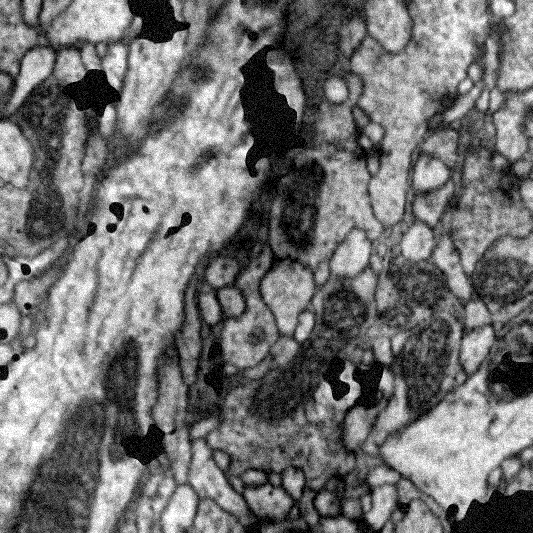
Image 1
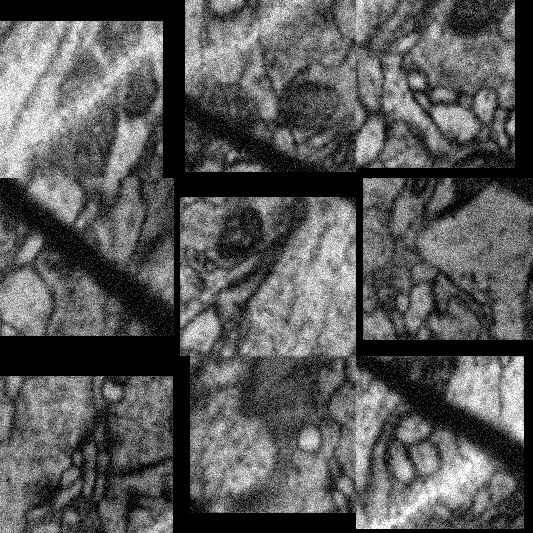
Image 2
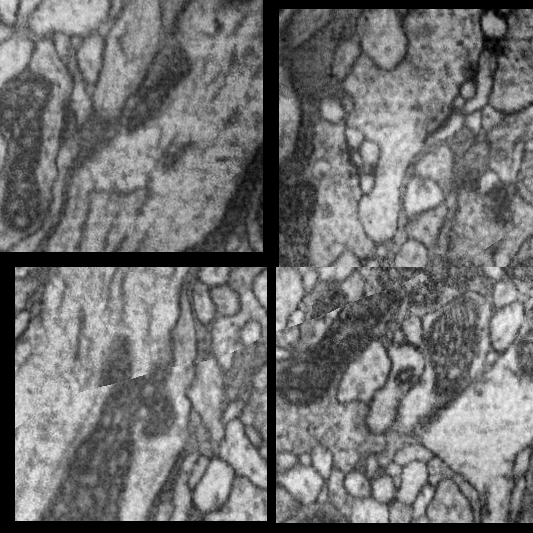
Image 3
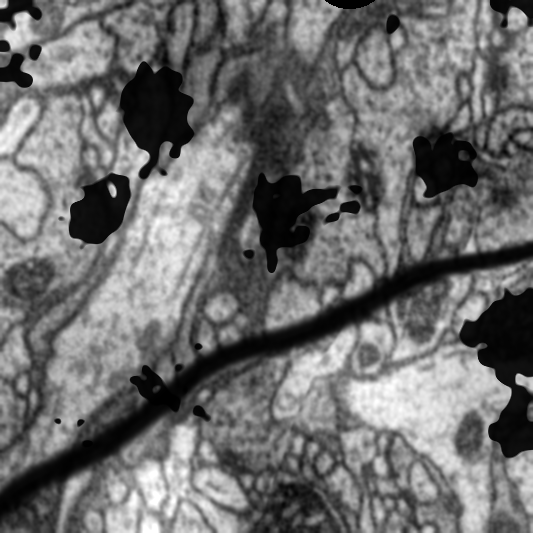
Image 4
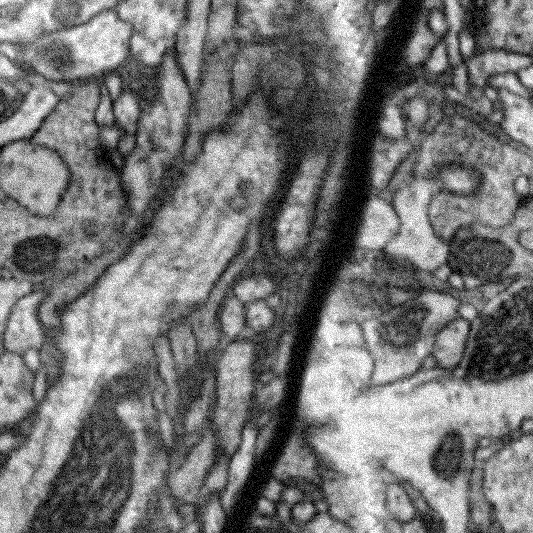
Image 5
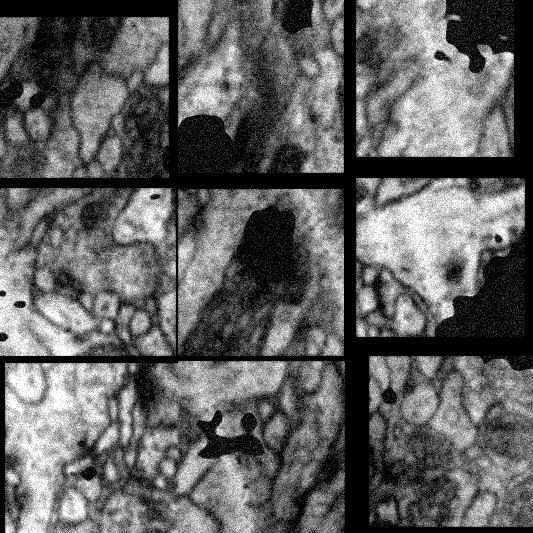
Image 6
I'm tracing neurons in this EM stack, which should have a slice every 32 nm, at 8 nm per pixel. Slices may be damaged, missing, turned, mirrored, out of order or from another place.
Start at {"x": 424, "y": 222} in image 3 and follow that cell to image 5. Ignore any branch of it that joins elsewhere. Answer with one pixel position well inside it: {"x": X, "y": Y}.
{"x": 382, "y": 154}

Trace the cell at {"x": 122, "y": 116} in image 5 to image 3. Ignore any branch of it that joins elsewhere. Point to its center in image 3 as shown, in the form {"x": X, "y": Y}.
{"x": 89, "y": 55}

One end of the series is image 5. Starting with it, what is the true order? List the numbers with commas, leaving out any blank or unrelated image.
5, 4, 6, 2, 1, 3

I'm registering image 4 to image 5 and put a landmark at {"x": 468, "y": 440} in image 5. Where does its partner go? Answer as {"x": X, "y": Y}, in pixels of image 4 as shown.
{"x": 487, "y": 418}

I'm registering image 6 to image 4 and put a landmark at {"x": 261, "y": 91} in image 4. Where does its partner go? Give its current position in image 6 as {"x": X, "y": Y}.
{"x": 251, "y": 41}

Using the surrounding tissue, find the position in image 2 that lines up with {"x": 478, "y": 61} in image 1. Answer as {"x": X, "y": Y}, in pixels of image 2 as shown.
{"x": 85, "y": 449}

